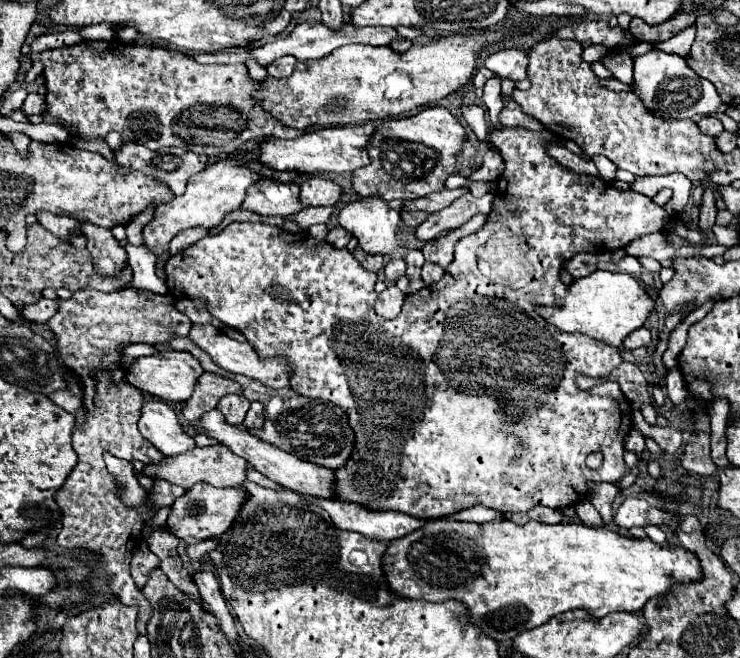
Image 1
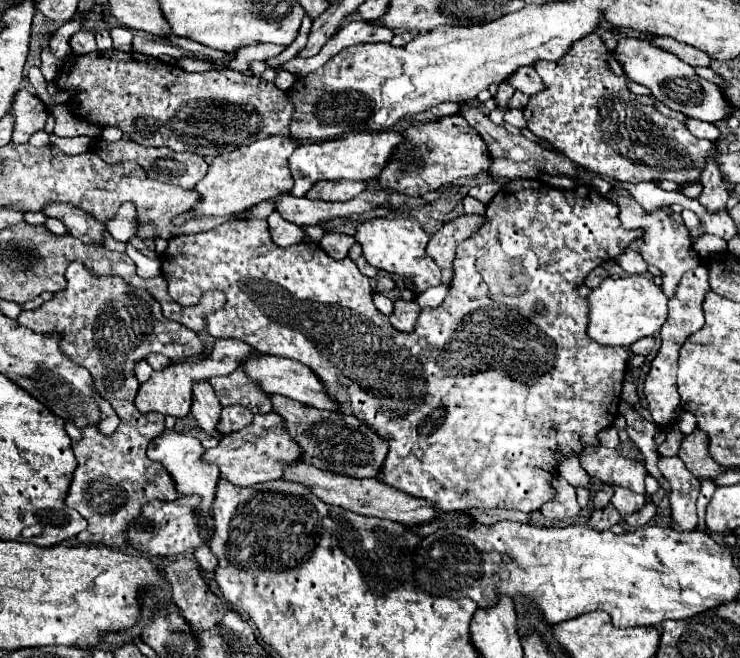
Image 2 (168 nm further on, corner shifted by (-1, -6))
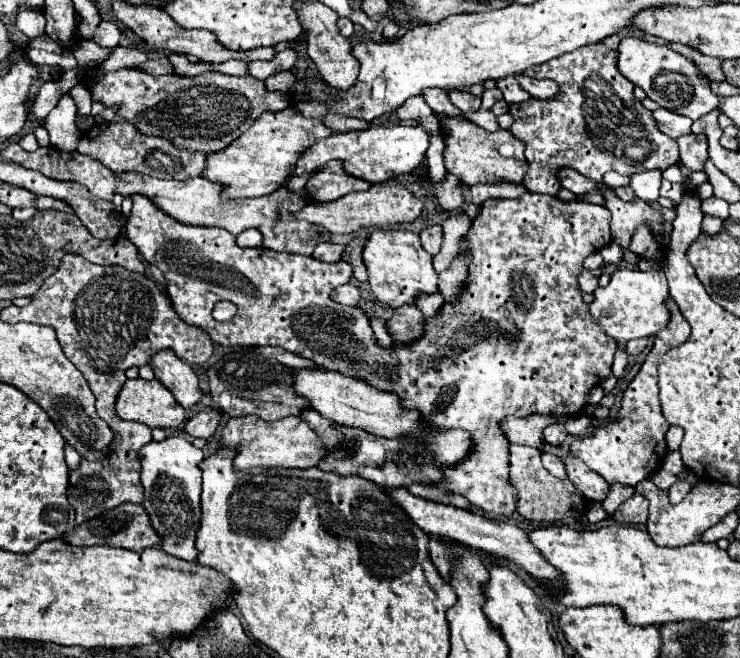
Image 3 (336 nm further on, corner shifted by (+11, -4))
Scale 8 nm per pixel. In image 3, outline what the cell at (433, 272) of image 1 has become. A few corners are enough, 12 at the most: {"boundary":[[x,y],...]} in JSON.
{"boundary":[[374,229],[362,257],[392,309],[438,291],[432,255],[412,231]]}

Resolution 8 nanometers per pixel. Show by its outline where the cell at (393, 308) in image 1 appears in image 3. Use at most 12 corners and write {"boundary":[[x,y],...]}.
{"boundary":[[416,305],[394,309],[386,327],[396,343],[422,335]]}

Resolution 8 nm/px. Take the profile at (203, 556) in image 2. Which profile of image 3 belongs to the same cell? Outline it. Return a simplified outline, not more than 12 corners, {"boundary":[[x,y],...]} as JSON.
{"boundary":[[182,437],[138,453],[162,551],[196,561],[202,449]]}

